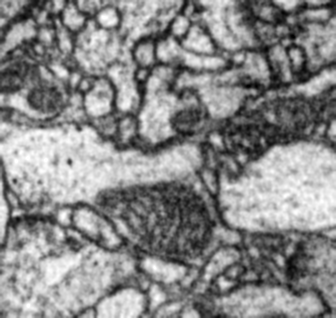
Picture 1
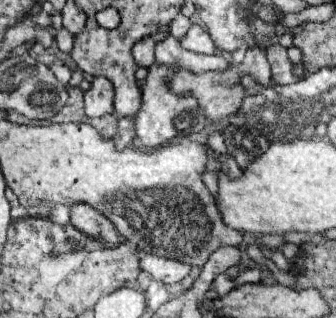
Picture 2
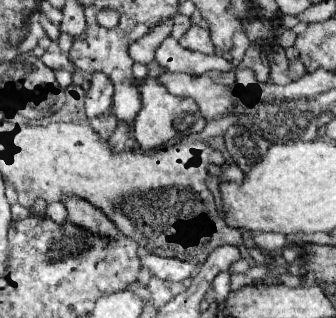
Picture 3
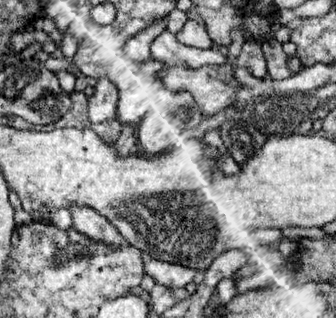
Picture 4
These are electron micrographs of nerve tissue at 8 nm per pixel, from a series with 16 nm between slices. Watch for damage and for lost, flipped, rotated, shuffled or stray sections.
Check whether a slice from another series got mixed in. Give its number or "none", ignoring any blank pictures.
none

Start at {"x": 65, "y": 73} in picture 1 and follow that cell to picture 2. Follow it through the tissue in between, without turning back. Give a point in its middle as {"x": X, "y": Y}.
{"x": 63, "y": 73}

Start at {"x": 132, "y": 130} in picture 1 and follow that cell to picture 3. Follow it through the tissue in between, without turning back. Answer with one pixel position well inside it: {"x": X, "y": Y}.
{"x": 122, "y": 135}

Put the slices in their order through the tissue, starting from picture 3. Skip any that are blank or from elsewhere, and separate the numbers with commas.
3, 4, 2, 1

